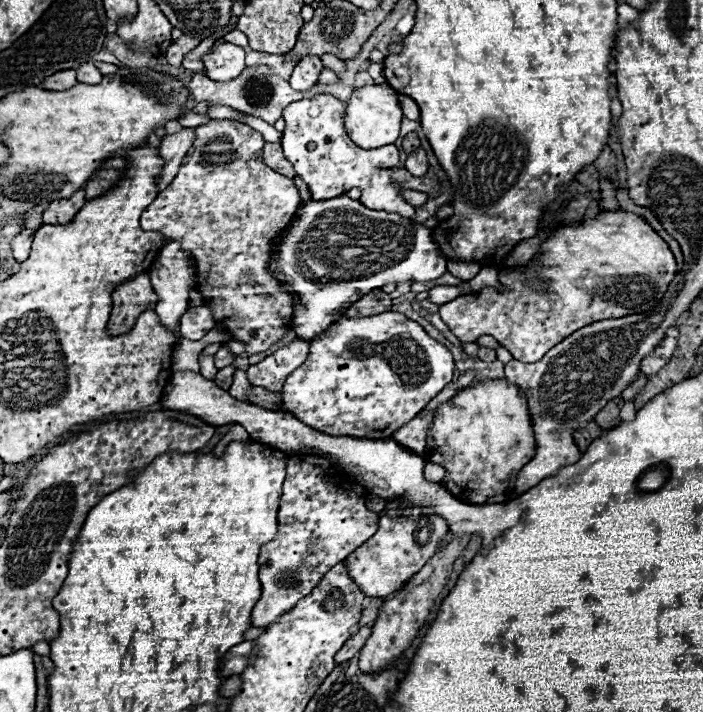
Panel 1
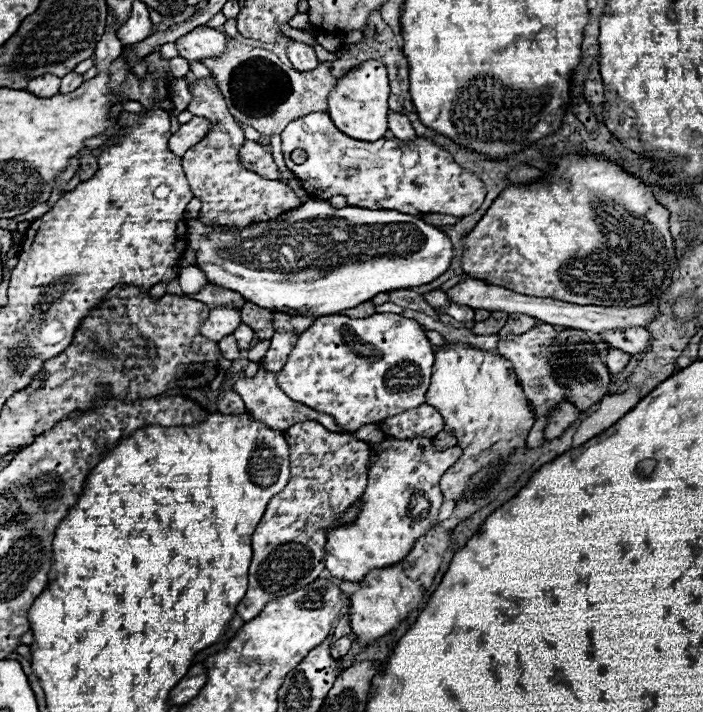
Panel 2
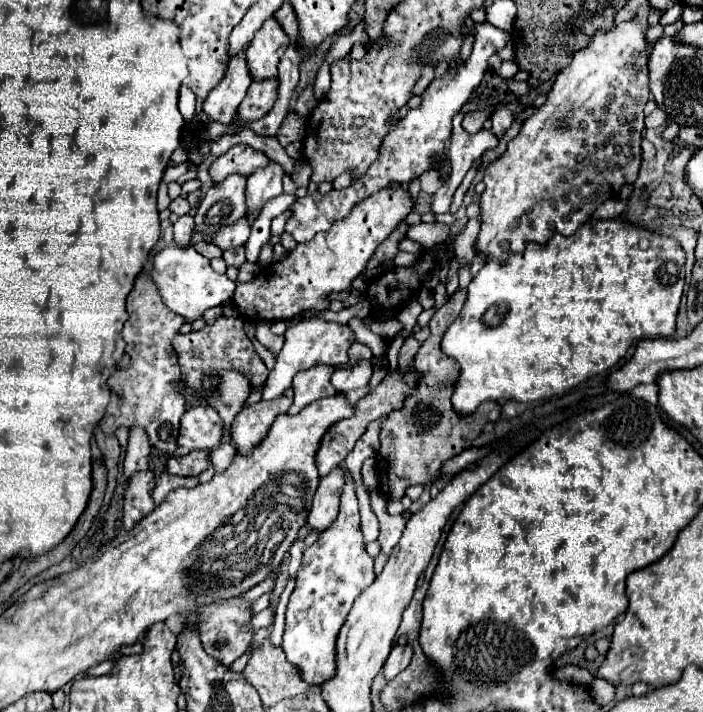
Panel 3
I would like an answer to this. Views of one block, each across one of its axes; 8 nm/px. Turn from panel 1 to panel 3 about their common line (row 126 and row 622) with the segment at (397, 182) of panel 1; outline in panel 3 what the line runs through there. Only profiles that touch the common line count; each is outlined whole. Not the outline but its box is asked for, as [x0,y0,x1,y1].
[282,472,374,686]

